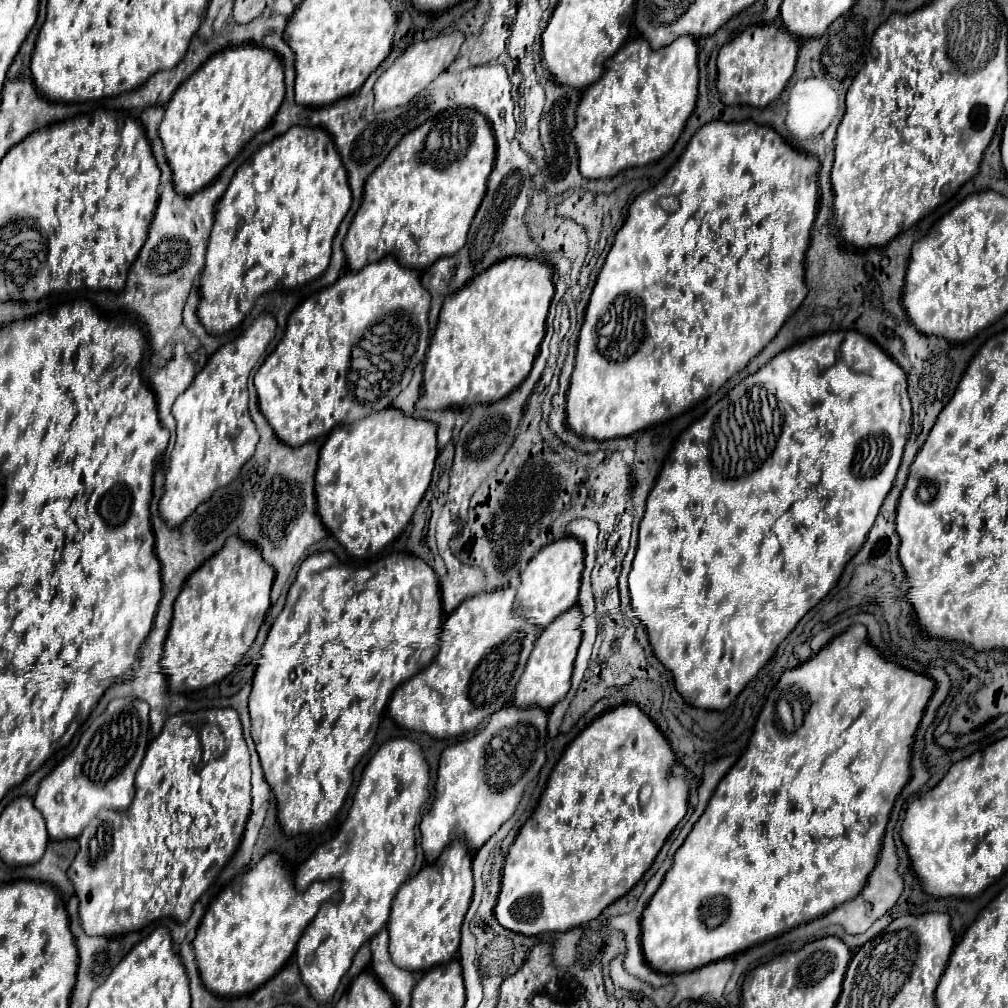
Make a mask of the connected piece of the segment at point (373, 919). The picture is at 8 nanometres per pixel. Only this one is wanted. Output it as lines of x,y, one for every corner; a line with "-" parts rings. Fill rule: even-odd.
408,738
388,740
364,768
352,808
338,836
300,866
296,874
298,890
308,888
316,880
338,878
342,882
338,902
328,902
320,908
296,946
300,976
314,1000
326,1002
332,998
358,948
384,928
390,904
398,888
410,878
416,860
416,824
428,806
428,782
428,764
420,744
-
350,832
354,836
346,842

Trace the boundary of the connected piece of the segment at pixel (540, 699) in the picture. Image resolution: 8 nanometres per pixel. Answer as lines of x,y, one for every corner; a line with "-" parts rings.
578,606
570,608
568,612
560,614
536,640
536,648
532,650
532,656
528,658
524,676
520,678
520,684
516,686
514,692
514,704
516,706
526,706
526,704
538,704
544,710
550,710
556,702
560,702
570,688
570,676
576,660
578,646
582,642
582,632
580,632
580,622
582,622
582,610

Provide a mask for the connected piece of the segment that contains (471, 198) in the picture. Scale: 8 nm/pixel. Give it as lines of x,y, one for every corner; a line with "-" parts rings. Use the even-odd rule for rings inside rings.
450,108
438,112
420,128
408,132
408,136
404,136
404,140
392,148
384,164
380,164
380,168
376,168
376,172
372,172
372,176
366,180
362,206
356,212
344,240
348,268
358,272
364,268
364,264
380,260
380,256
396,254
400,260
404,260
404,264
408,264
408,268
422,272
436,260
454,256
466,244
468,228
486,194
488,176
494,168
494,156
496,142
492,126
472,108

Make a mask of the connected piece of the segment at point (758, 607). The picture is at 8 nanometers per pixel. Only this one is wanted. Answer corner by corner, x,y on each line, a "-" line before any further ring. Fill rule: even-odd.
846,332
846,336
822,334
816,340
806,340
780,352
758,372
750,374
738,386
734,386
704,414
704,418
680,434
676,450
672,448
668,454
656,486
648,496
646,512
640,522
638,552
628,576
628,588
632,608
648,632
654,656
674,674
676,688
690,706
704,710
726,710
730,702
742,692
742,688
772,658
776,648
796,628
802,616
836,586
846,562
862,548
884,498
894,486
904,444
910,436
910,426
912,410
904,370
894,364
894,360
878,344
868,342
856,332
-
754,388
762,388
762,396
766,390
768,400
752,396

